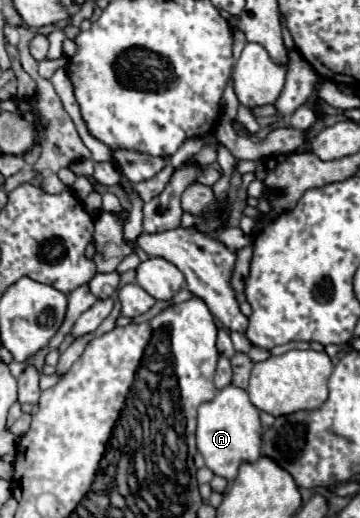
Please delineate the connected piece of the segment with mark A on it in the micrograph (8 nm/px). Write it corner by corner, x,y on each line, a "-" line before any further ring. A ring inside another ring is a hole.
225,387
221,389
213,401
203,403
199,407
199,423
197,423
197,449
205,459
205,465
219,477
233,481
239,471
239,463
243,459
257,461
261,457
261,421
259,409
249,401
245,389

